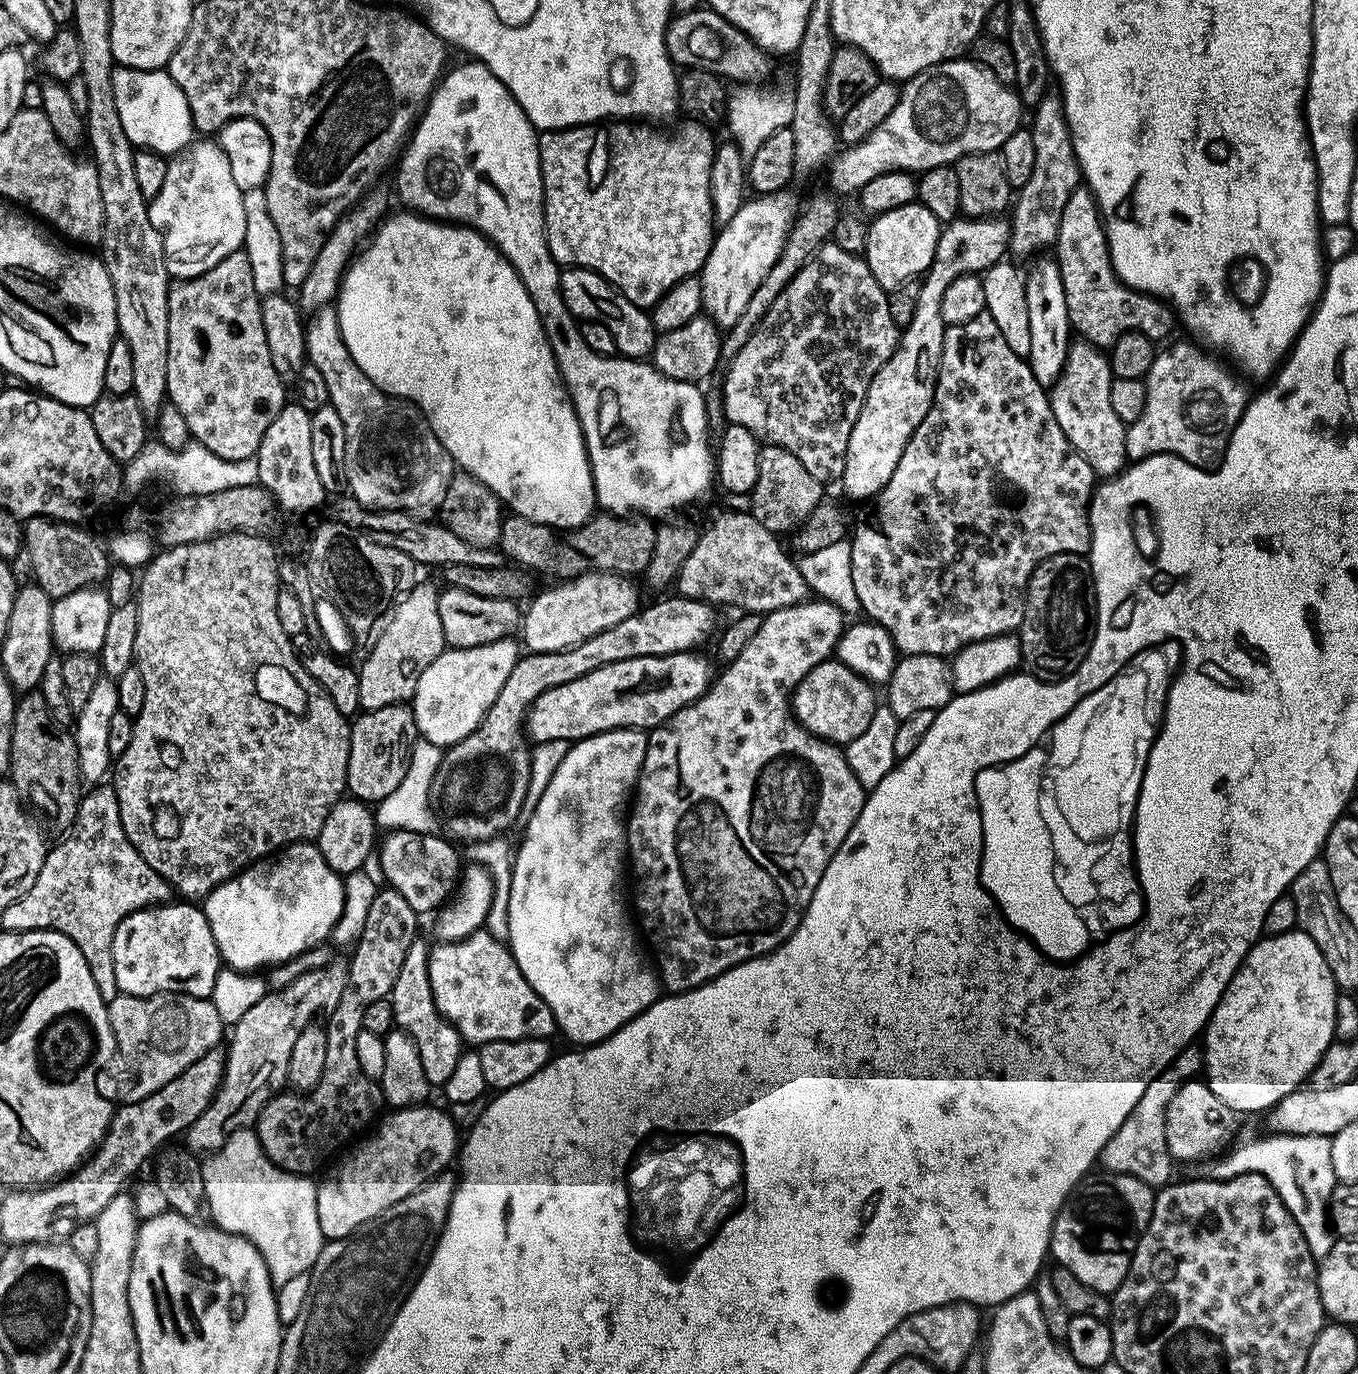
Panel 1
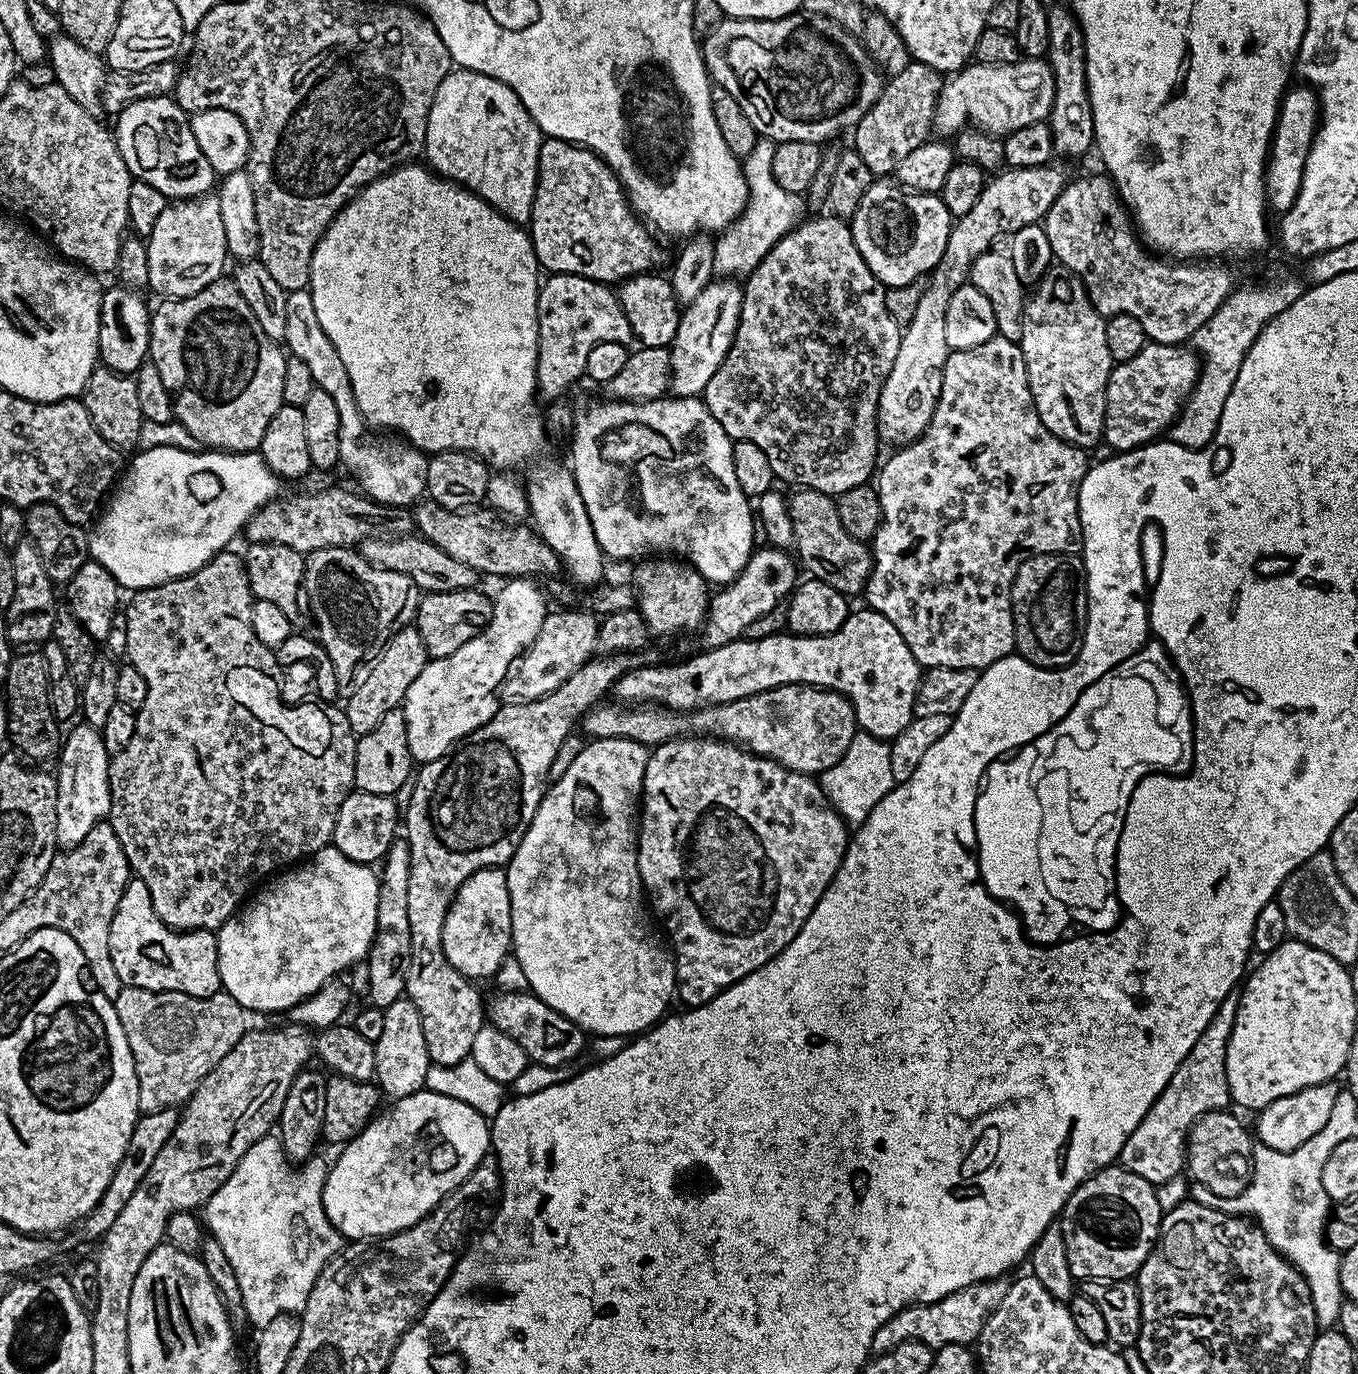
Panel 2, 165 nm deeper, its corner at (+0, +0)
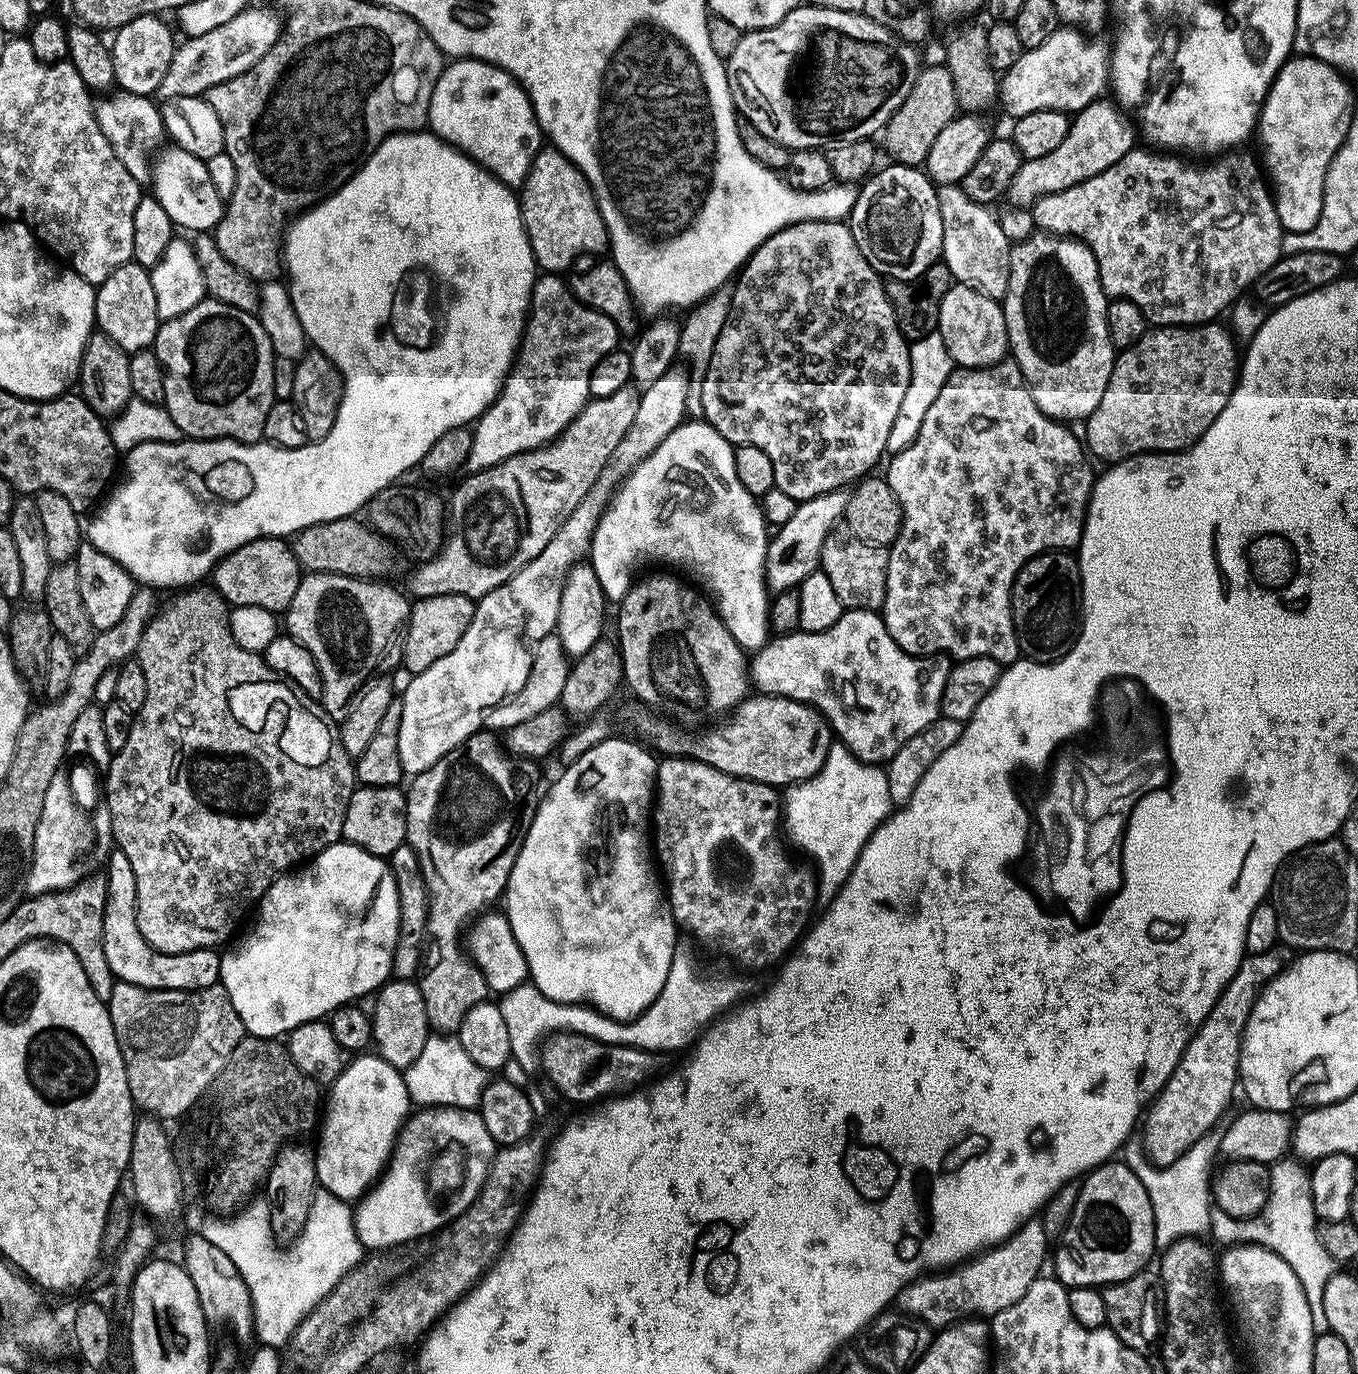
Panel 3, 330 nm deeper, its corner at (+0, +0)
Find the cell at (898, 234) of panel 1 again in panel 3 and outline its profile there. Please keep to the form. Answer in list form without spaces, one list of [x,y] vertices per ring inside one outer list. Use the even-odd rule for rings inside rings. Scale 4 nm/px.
[[[911,164],[889,165],[863,181],[852,207],[850,227],[858,250],[881,277],[913,280],[941,259],[942,206],[936,197],[937,185],[928,179],[927,171]]]

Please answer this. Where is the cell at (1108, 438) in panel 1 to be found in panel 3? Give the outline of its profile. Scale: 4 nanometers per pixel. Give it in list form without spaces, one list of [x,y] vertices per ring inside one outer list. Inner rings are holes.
[[[1033,234],[1011,249],[1008,290],[1002,301],[1010,356],[1020,367],[1024,383],[1045,416],[1061,422],[1084,422],[1096,409],[1098,402],[1102,402],[1114,359],[1114,349],[1106,326],[1109,303],[1109,297],[1104,295],[1104,287],[1100,285],[1100,271],[1094,254],[1079,240]]]

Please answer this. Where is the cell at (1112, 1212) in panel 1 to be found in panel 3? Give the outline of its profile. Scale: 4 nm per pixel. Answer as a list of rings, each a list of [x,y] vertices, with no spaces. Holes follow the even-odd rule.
[[[1105,1162],[1099,1168],[1093,1168],[1083,1177],[1080,1184],[1078,1202],[1074,1206],[1072,1216],[1062,1237],[1064,1252],[1056,1256],[1055,1279],[1068,1288],[1090,1288],[1117,1284],[1133,1276],[1135,1272],[1145,1271],[1152,1251],[1158,1248],[1156,1227],[1154,1226],[1154,1210],[1150,1206],[1150,1198],[1146,1194],[1146,1186],[1140,1181],[1141,1173],[1124,1164]]]

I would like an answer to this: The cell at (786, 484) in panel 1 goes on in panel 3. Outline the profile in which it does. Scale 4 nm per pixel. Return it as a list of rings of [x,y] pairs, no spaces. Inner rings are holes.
[[[837,526],[826,534],[820,551],[819,571],[830,578],[834,594],[848,610],[880,610],[884,607],[888,554],[879,544],[871,544],[854,535],[847,526]]]

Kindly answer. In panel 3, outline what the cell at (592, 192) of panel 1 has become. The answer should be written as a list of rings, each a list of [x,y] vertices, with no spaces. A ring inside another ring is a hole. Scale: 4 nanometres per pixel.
[[[544,146],[536,153],[518,199],[532,253],[545,273],[563,273],[563,268],[570,267],[579,256],[596,256],[609,247],[608,231],[592,185],[580,167],[563,156],[559,148]]]

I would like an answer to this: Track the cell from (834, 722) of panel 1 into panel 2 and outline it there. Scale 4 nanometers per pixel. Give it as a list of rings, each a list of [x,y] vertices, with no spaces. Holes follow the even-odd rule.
[[[783,684],[729,704],[713,704],[691,712],[675,712],[674,709],[663,706],[625,706],[620,702],[608,703],[601,702],[589,708],[583,717],[582,728],[589,737],[598,740],[626,738],[645,746],[679,740],[689,734],[695,734],[700,738],[719,738],[739,744],[757,756],[777,760],[791,772],[823,774],[827,768],[834,766],[844,757],[858,731],[856,711],[852,709],[852,703],[848,699],[838,692],[830,692],[827,688],[813,688],[810,684]]]

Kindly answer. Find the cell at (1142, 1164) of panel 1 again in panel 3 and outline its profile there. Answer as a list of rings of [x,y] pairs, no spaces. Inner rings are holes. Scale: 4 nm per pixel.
[[[1273,950],[1245,955],[1234,978],[1230,978],[1226,990],[1222,990],[1218,1002],[1214,1002],[1210,1014],[1192,1035],[1178,1066],[1164,1083],[1164,1089],[1151,1101],[1143,1117],[1142,1128],[1144,1124],[1144,1152],[1155,1167],[1169,1168],[1186,1149],[1209,1135],[1231,1102],[1232,1091],[1238,1088],[1240,1040],[1244,1036],[1250,1010],[1261,988],[1274,979],[1286,964],[1278,953]]]

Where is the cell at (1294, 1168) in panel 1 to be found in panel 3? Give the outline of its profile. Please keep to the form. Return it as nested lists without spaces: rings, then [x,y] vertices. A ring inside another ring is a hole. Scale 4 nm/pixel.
[[[1281,1159],[1271,1165],[1268,1173],[1268,1200],[1255,1216],[1239,1223],[1225,1223],[1224,1232],[1237,1236],[1240,1242],[1258,1244],[1268,1248],[1293,1271],[1304,1289],[1306,1302],[1312,1315],[1312,1326],[1316,1330],[1327,1329],[1326,1310],[1322,1310],[1322,1294],[1326,1294],[1326,1284],[1338,1264],[1326,1254],[1322,1242],[1316,1236],[1318,1217],[1312,1201],[1312,1178],[1309,1169],[1303,1168],[1295,1159]]]

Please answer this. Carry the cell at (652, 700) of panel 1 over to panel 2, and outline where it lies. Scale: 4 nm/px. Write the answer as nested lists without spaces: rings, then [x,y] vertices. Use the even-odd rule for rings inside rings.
[[[871,610],[853,611],[838,630],[819,636],[807,634],[781,634],[761,640],[732,640],[717,648],[708,648],[681,664],[656,664],[653,668],[641,666],[624,673],[614,685],[617,701],[628,706],[663,706],[675,712],[691,712],[713,704],[729,704],[783,684],[810,684],[813,688],[827,688],[838,692],[852,703],[856,723],[863,731],[880,740],[891,741],[911,722],[916,710],[916,691],[920,685],[922,669],[910,654],[910,646],[898,634],[894,622]]]

